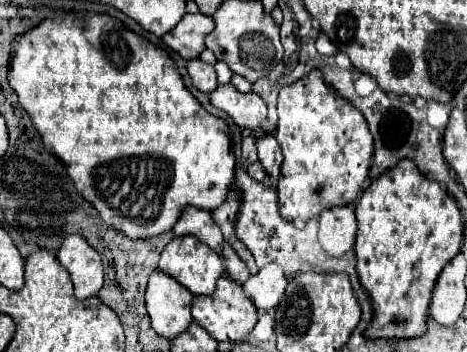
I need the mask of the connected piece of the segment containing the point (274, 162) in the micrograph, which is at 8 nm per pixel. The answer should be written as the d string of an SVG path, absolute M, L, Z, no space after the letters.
M272 134L258 138L258 160L262 162L268 176L278 178L282 166L282 150Z

